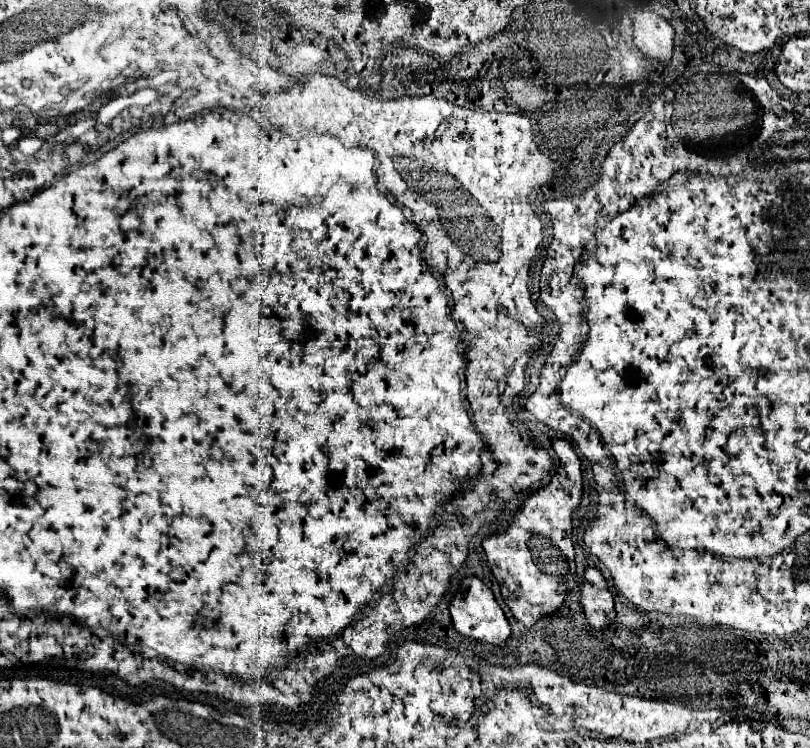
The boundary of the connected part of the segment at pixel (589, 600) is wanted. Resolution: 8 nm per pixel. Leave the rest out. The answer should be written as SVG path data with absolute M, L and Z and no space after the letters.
M596 567L586 569L580 603L582 603L588 623L594 629L606 629L614 623L614 619L616 619L614 599L612 599L612 593L610 593L608 583L600 569L596 569Z

